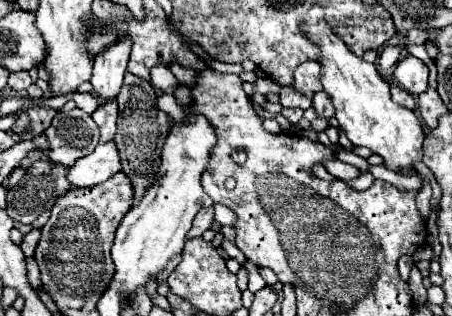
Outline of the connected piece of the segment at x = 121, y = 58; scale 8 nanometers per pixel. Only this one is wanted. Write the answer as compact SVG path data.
M119 39L115 45L99 53L99 57L95 59L91 85L101 103L113 101L119 95L121 85L123 85L123 75L127 69L127 61L129 61L129 51L131 47L127 45L127 41Z

